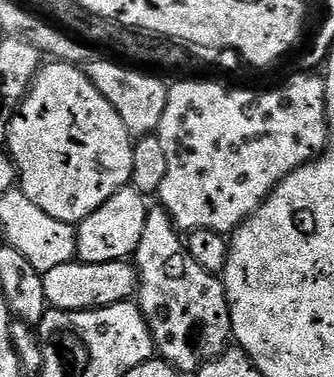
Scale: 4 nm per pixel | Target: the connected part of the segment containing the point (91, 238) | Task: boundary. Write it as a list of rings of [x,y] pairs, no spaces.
[[[131,184],[114,192],[102,208],[90,212],[90,216],[83,218],[76,226],[76,258],[86,264],[110,264],[131,259],[138,244],[142,244],[149,209],[149,199]]]

